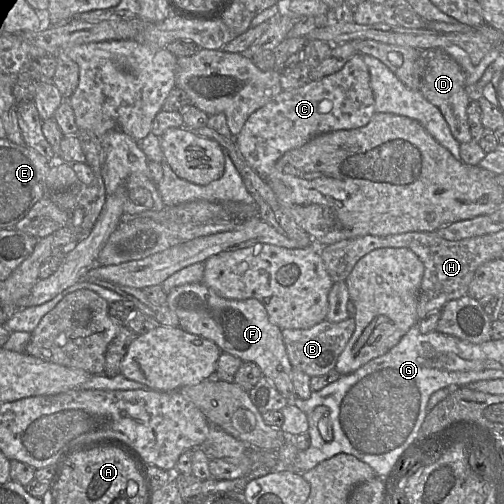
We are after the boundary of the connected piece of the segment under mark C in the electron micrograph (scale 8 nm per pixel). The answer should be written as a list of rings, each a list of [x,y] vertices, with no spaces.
[[[361,54],[354,55],[338,72],[302,87],[281,91],[269,103],[253,112],[235,136],[235,143],[246,162],[267,183],[278,159],[316,136],[338,130],[363,127],[375,114],[370,74]]]

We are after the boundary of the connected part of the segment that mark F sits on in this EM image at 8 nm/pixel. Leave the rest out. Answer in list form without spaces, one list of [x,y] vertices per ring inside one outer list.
[[[201,282],[174,288],[167,294],[166,305],[176,313],[179,327],[184,331],[213,341],[222,352],[238,357],[243,362],[257,364],[263,376],[288,400],[288,404],[298,398],[292,383],[293,367],[282,329],[270,321],[265,307],[257,299],[226,299]]]

